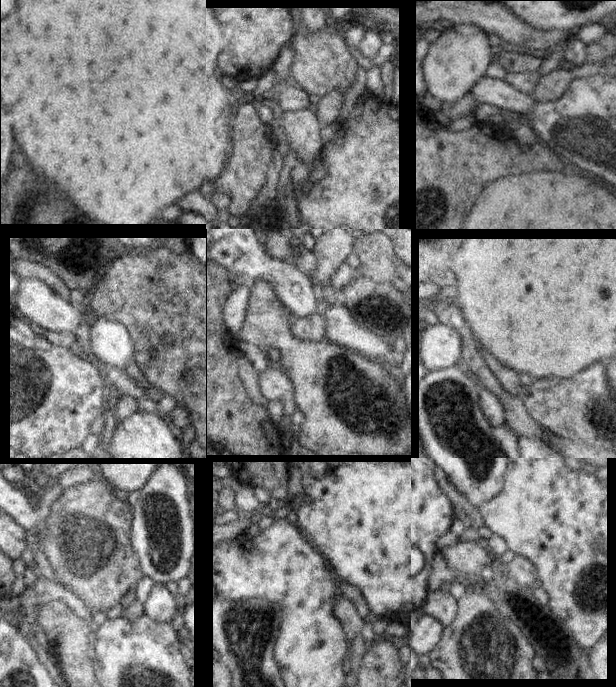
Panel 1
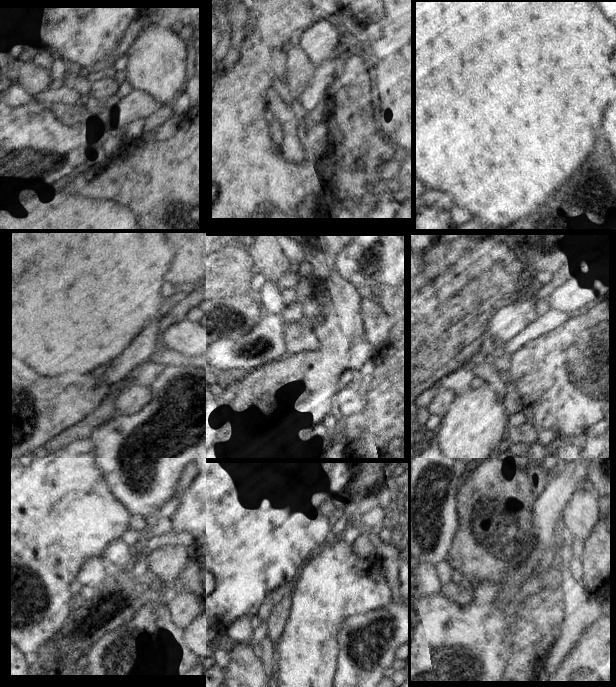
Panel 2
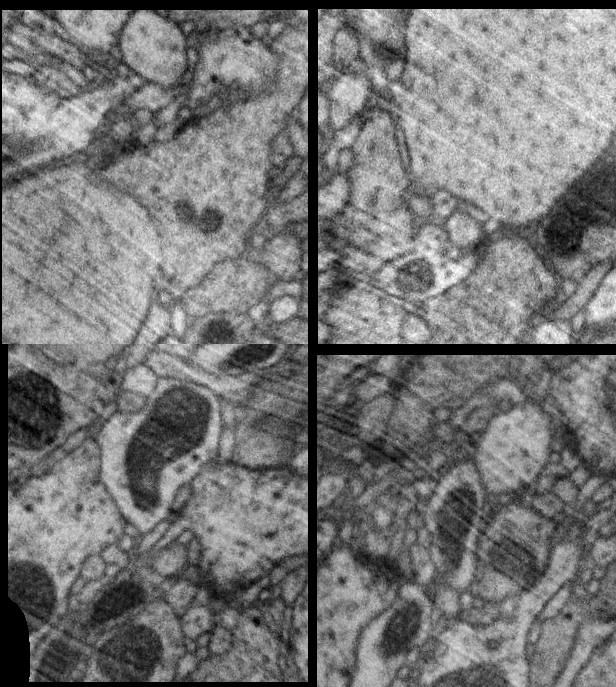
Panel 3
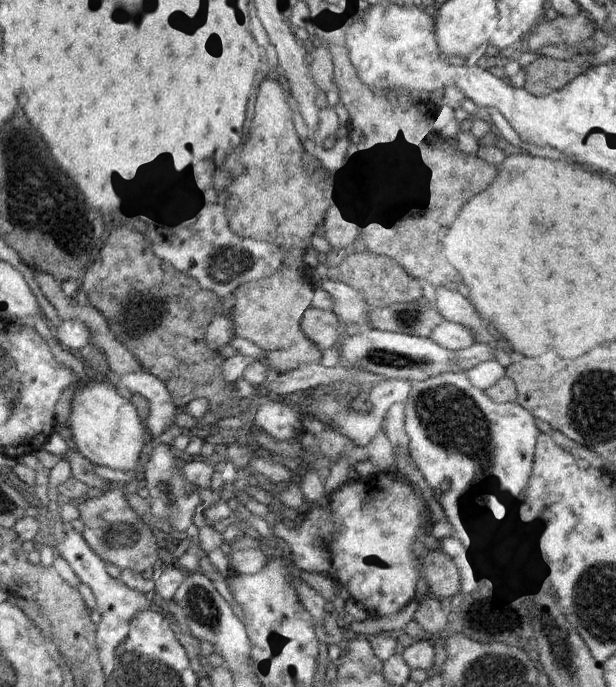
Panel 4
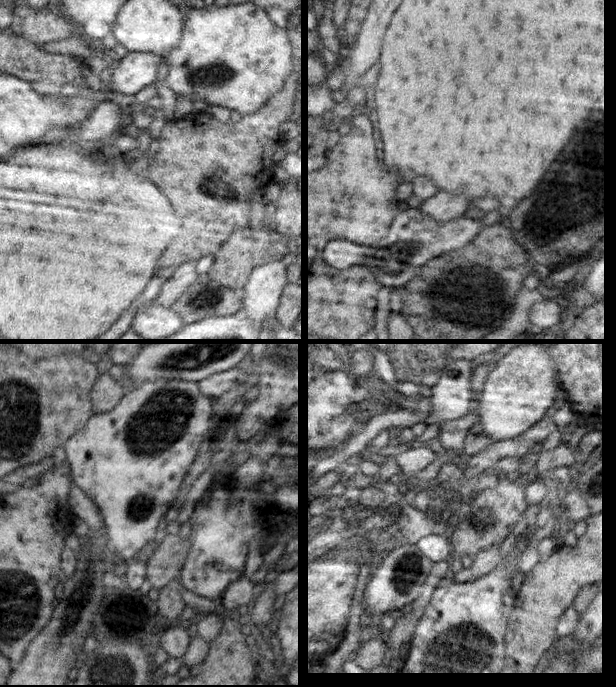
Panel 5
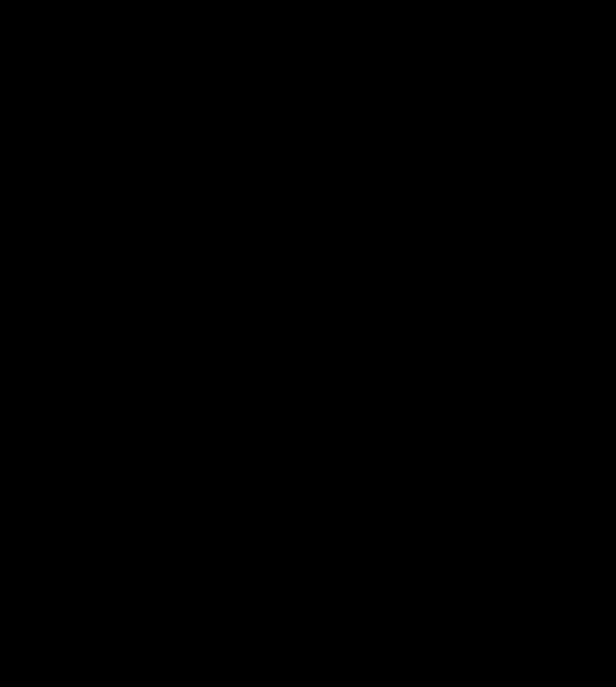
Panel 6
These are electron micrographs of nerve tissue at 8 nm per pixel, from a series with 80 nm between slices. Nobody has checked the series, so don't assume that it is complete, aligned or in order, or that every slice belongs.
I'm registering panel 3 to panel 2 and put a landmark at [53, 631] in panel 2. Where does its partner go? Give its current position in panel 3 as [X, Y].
[54, 632]

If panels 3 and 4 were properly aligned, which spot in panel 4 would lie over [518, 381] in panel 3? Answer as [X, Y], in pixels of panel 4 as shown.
[115, 374]

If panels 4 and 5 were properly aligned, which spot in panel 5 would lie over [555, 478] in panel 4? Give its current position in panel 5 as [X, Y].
[53, 494]

